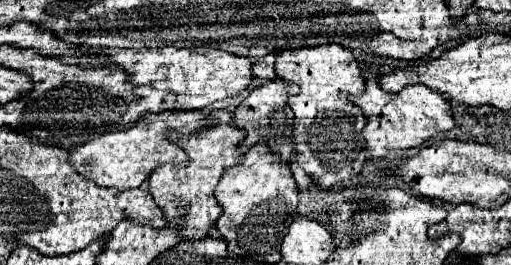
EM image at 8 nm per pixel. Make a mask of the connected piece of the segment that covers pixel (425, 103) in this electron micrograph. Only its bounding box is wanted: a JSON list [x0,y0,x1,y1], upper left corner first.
[350,77,454,159]

